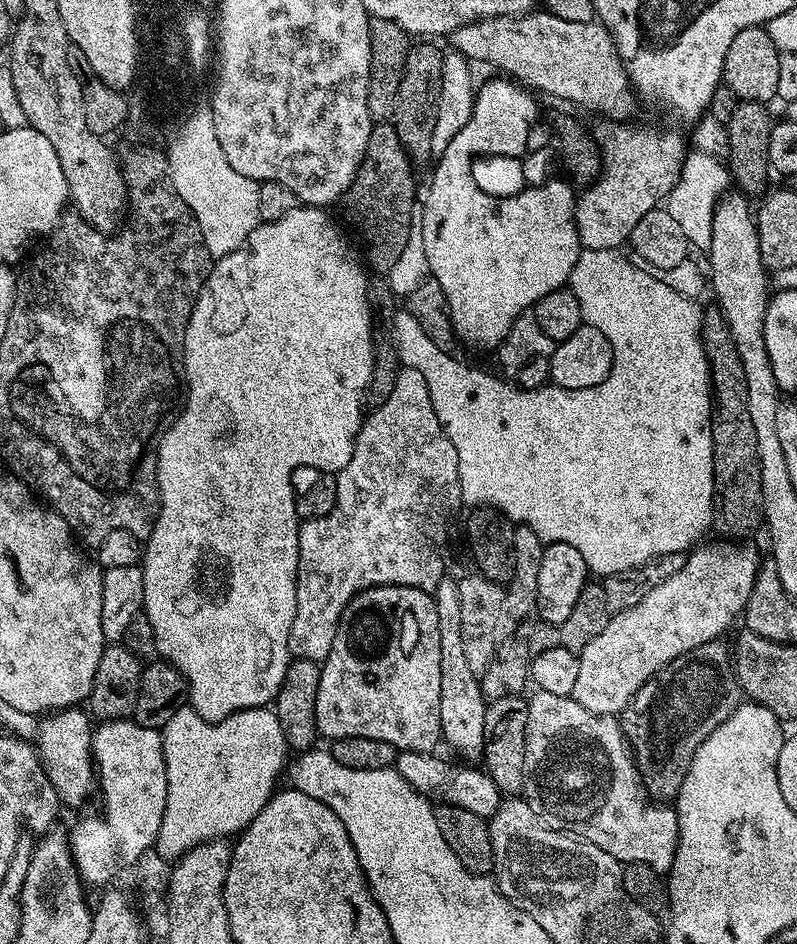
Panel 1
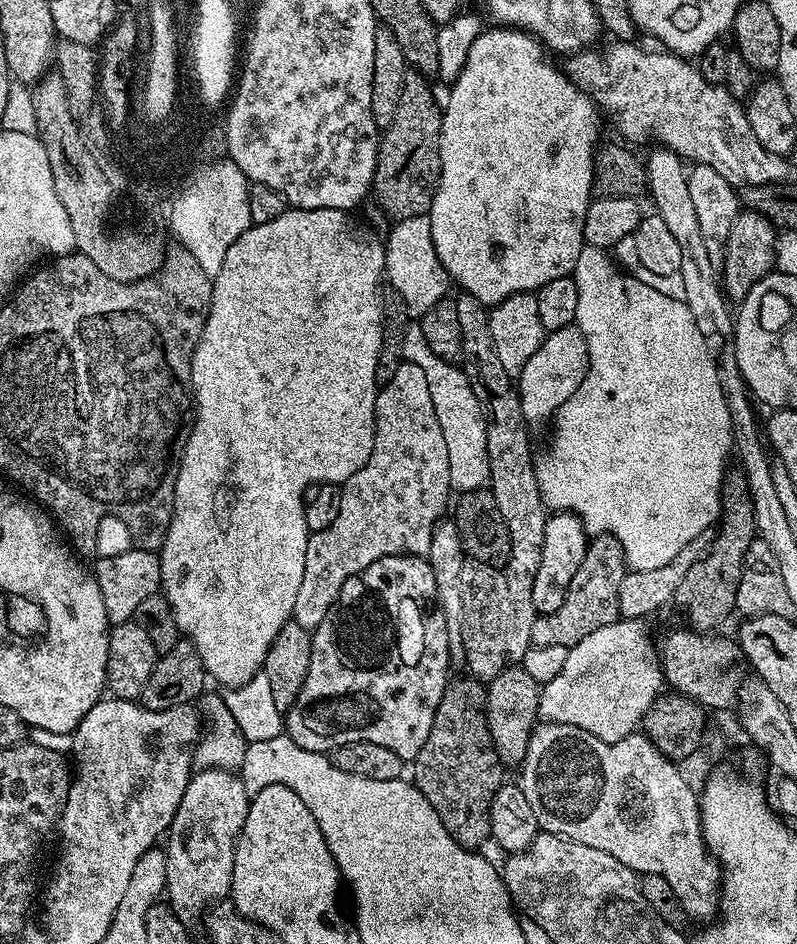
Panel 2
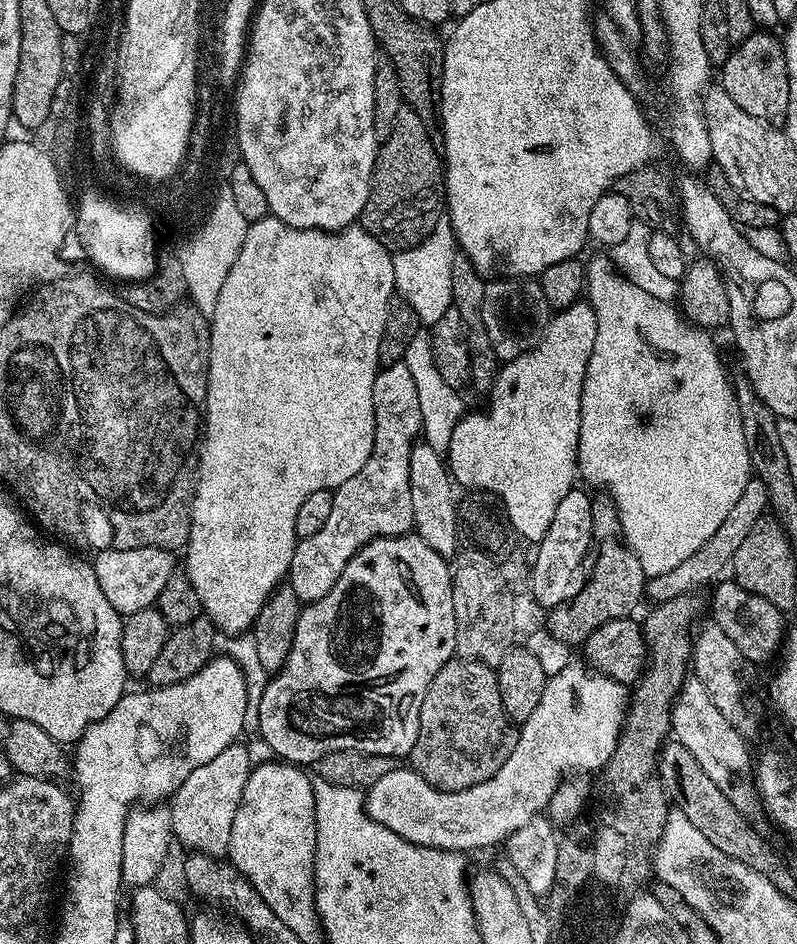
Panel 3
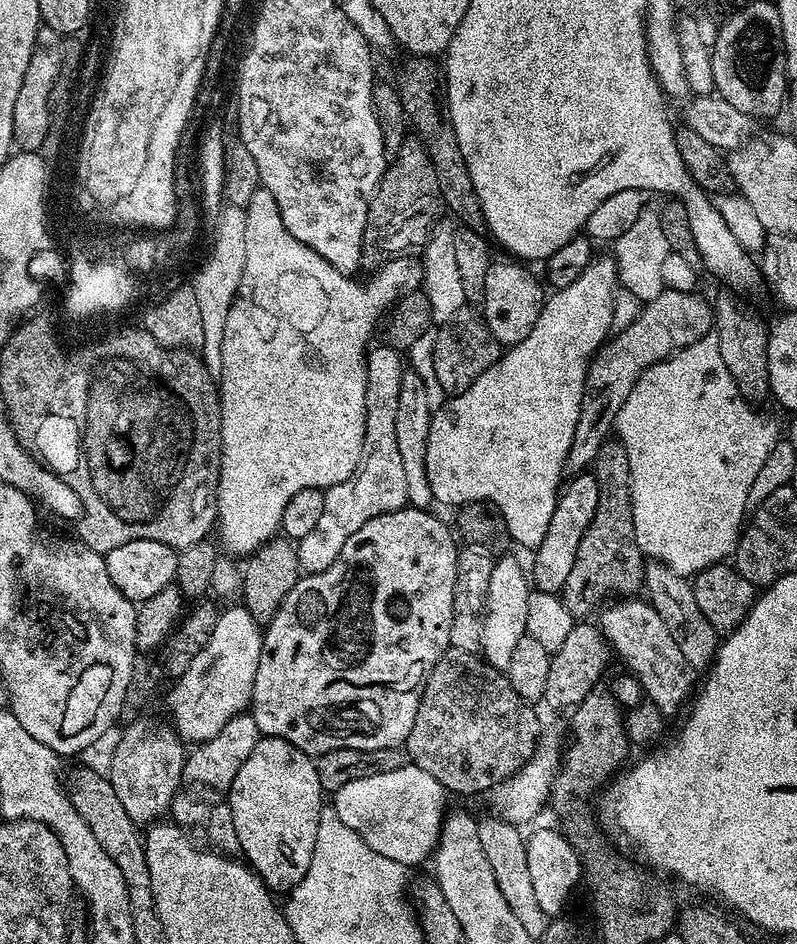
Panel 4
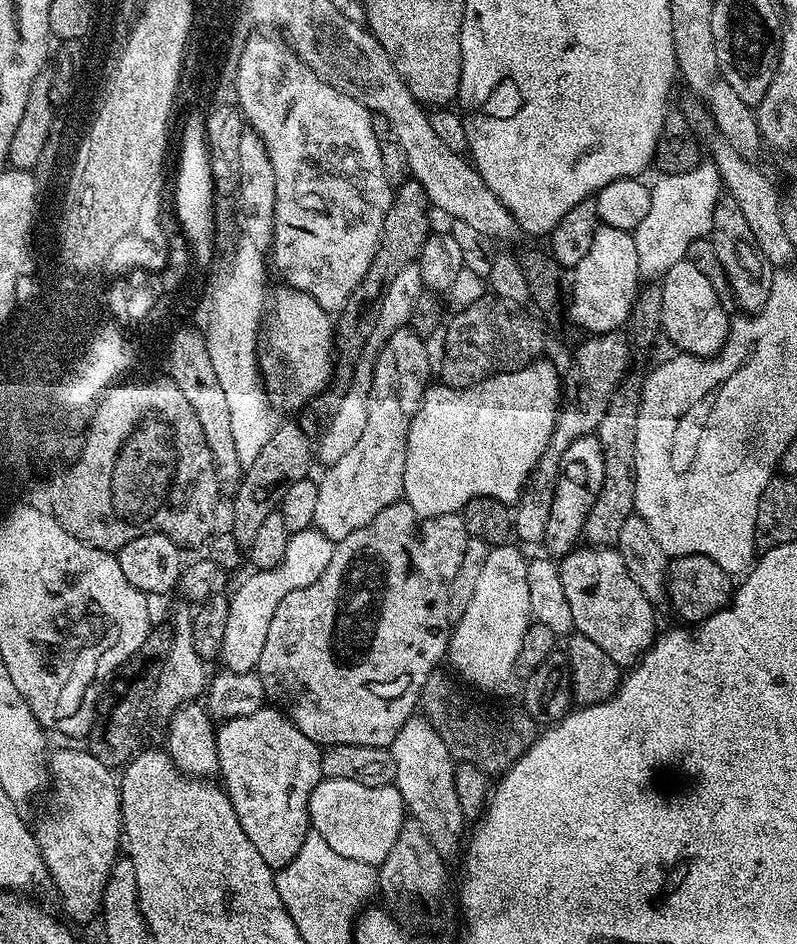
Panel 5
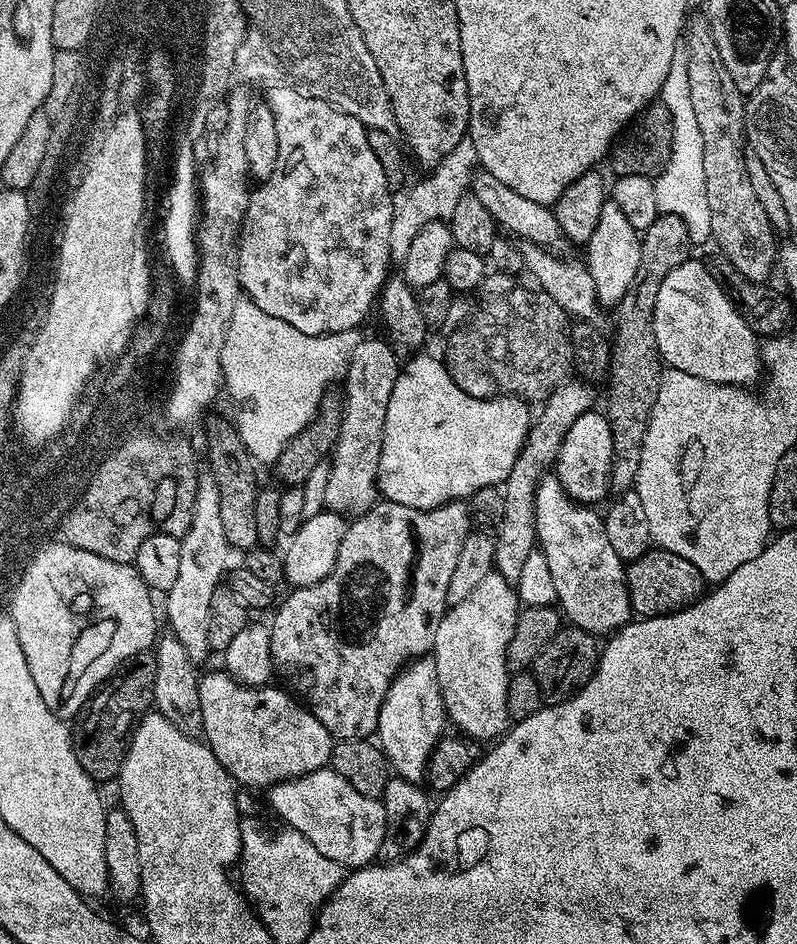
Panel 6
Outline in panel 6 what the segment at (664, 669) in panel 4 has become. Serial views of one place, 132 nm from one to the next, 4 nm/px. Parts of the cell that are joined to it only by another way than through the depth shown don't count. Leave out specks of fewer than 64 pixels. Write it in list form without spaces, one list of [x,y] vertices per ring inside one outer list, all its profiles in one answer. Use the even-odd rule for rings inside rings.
[[[545,475],[540,481],[536,491],[536,538],[554,577],[556,604],[569,625],[604,638],[629,623],[634,613],[625,561],[614,554],[614,546],[606,538],[604,517],[596,511],[595,507],[571,500],[555,475]]]

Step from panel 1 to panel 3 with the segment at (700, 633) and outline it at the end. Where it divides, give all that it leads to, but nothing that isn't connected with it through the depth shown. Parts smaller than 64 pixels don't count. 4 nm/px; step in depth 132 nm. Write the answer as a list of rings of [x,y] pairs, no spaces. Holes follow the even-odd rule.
[[[570,663],[562,674],[549,676],[542,702],[519,725],[518,742],[498,774],[466,790],[439,792],[411,767],[398,766],[367,789],[368,817],[423,848],[469,854],[475,848],[503,845],[518,826],[547,809],[550,798],[560,789],[563,772],[584,774],[580,772],[603,769],[616,749],[629,693],[614,678],[579,663]]]

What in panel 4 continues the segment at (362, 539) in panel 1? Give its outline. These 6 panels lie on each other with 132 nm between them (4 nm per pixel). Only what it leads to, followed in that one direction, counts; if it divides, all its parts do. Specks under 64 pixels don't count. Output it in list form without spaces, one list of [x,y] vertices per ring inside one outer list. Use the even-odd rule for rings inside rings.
[[[385,343],[379,347],[373,347],[366,357],[366,430],[360,464],[355,474],[346,478],[346,482],[338,482],[324,492],[322,514],[314,530],[310,530],[310,534],[296,544],[301,569],[308,574],[326,570],[326,566],[338,558],[338,550],[346,546],[346,538],[350,538],[354,530],[362,530],[370,518],[378,518],[378,514],[390,514],[408,504],[406,473],[402,457],[398,455],[398,437],[394,430],[398,414],[398,390],[402,390],[402,374],[406,371],[406,364],[396,349]]]

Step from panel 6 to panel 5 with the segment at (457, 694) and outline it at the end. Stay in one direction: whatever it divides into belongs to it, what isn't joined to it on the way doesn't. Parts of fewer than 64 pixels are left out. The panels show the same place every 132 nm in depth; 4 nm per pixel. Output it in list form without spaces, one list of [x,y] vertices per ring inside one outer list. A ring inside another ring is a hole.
[[[512,542],[489,547],[470,606],[466,606],[462,618],[455,621],[448,638],[447,663],[452,663],[456,667],[455,675],[473,689],[504,692],[518,680],[518,650],[522,650],[522,638],[528,625],[533,623],[526,583],[528,560],[519,550]]]

